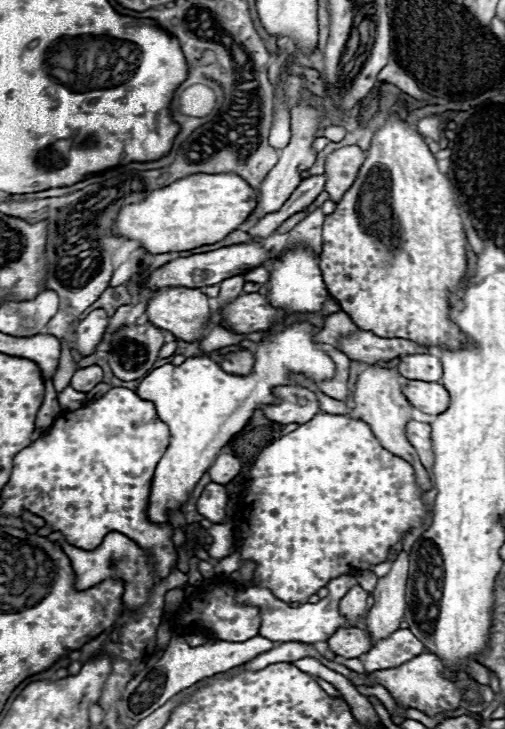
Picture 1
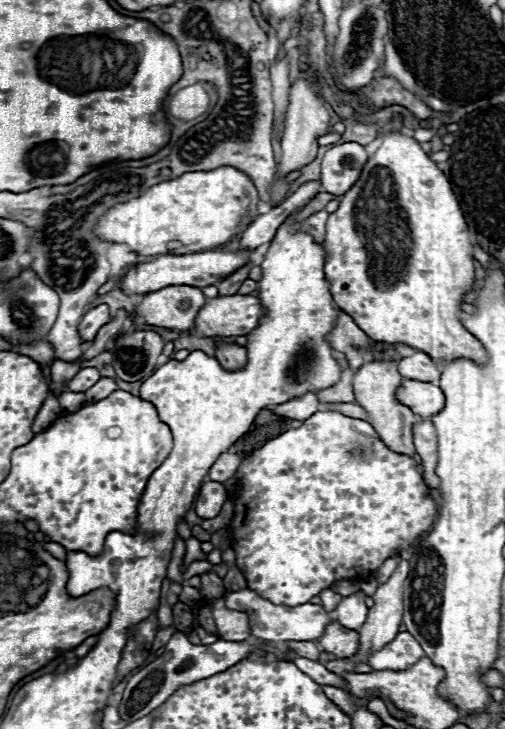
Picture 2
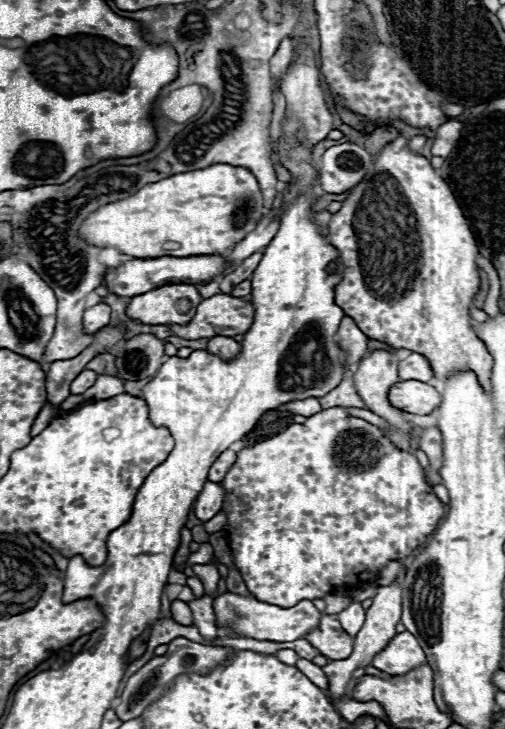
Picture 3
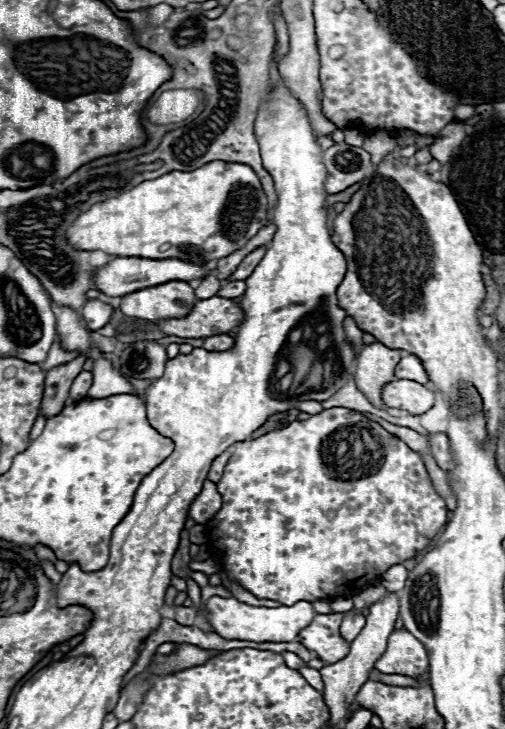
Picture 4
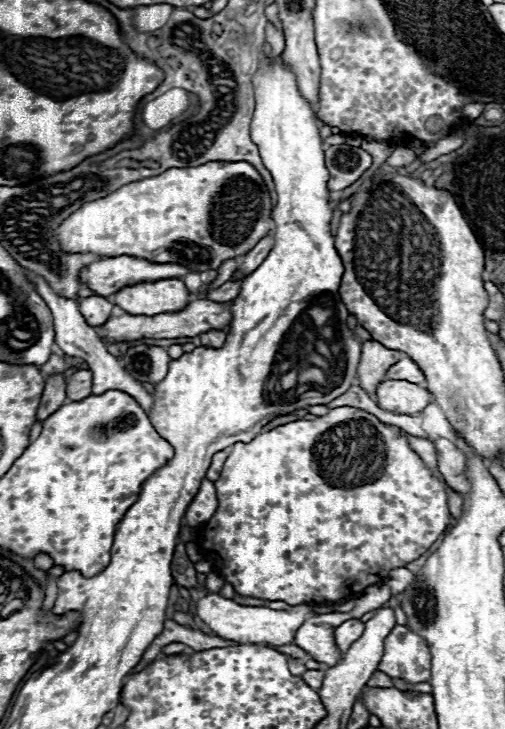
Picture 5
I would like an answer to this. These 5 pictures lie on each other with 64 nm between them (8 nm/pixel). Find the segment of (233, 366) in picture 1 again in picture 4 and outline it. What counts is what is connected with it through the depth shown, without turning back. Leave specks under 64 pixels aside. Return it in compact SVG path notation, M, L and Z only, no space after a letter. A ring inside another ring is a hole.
M218 334L218 336L206 336L204 338L204 348L212 350L212 352L228 350L228 348L232 348L232 344L234 344L234 338L228 336L228 334Z

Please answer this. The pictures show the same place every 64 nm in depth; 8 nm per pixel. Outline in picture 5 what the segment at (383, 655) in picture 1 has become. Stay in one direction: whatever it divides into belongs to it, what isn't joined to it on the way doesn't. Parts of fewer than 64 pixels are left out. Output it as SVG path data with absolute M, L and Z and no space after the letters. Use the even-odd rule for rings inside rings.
M394 626L384 640L384 656L378 666L390 678L402 678L408 684L430 680L430 650L424 638L408 626Z

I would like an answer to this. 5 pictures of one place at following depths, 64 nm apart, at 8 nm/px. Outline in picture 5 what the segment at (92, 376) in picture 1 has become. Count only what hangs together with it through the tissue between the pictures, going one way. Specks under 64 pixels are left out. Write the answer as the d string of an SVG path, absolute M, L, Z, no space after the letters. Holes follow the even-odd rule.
M76 370L72 376L66 378L66 396L68 400L84 400L84 396L92 394L92 372L90 370Z

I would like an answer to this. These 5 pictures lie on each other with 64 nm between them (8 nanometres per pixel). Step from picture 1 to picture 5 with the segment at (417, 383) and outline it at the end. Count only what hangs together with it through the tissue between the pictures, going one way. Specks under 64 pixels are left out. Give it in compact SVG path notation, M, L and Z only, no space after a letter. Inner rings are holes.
M384 380L376 388L376 404L398 414L422 412L432 402L432 394L406 380Z

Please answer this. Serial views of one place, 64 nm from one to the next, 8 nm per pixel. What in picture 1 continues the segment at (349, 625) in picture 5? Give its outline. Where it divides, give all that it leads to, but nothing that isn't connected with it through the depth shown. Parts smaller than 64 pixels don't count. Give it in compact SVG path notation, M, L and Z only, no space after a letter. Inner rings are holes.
M354 586L338 604L340 608L340 614L346 618L346 624L354 626L360 618L366 616L366 598L368 598L368 592L364 592L360 586Z

